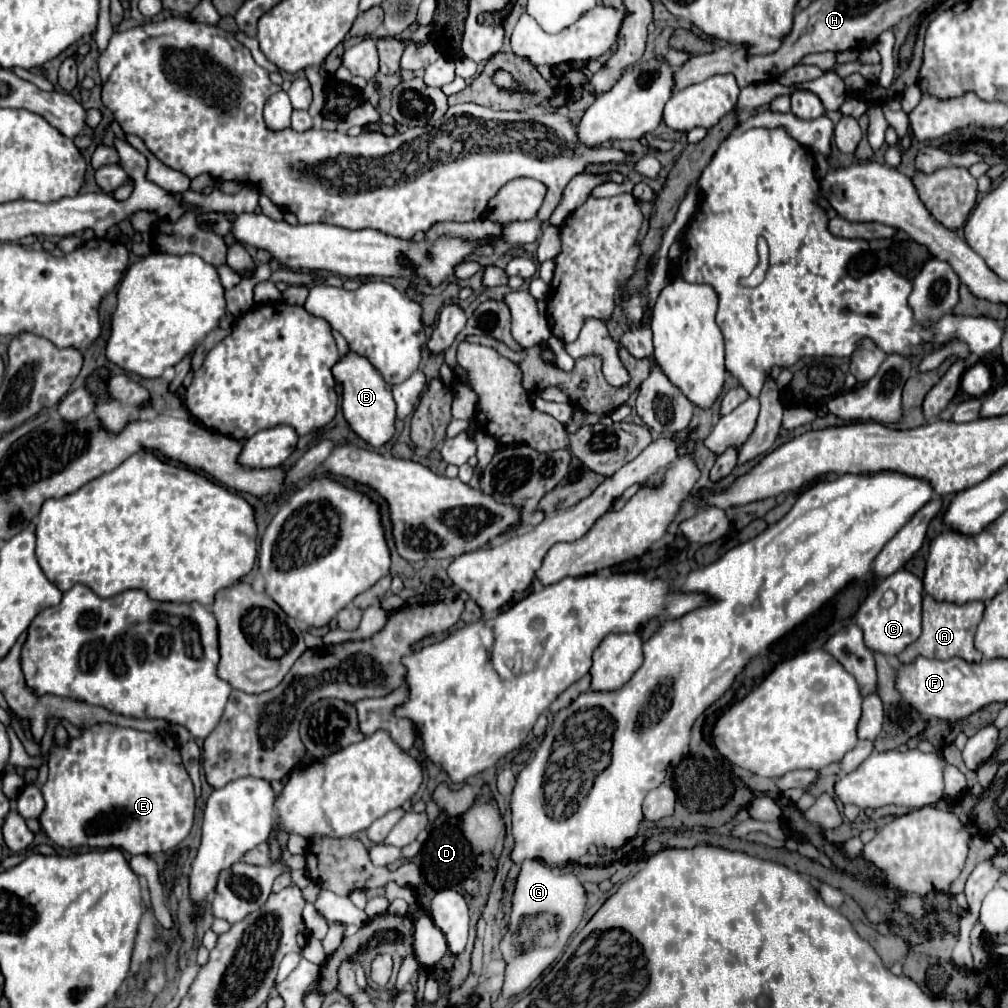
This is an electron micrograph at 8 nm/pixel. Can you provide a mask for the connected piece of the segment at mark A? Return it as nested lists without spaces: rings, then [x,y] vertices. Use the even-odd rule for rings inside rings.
[[[930,595],[924,597],[922,601],[922,635],[918,641],[908,645],[900,655],[900,663],[914,663],[916,657],[928,657],[928,659],[952,659],[952,657],[962,657],[968,663],[980,663],[982,653],[974,647],[974,633],[976,627],[982,619],[984,613],[984,603],[974,601],[974,603],[964,603],[964,605],[954,605],[954,603],[938,603]]]

